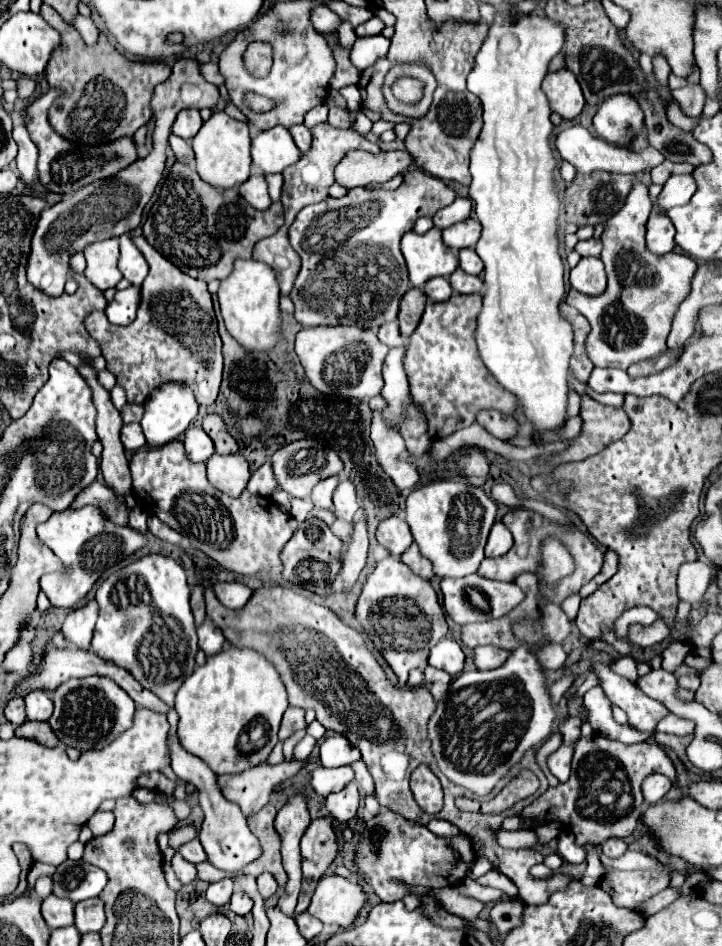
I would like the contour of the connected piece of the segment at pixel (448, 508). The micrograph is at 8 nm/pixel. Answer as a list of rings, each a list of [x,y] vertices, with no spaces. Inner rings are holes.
[[[432,482],[412,490],[406,498],[406,522],[422,556],[434,564],[434,574],[438,578],[460,578],[478,570],[496,512],[496,502],[482,488],[464,482]]]

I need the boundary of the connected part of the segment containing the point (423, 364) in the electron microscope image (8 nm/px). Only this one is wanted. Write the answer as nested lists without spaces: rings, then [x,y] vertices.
[[[452,294],[446,302],[428,302],[418,328],[408,338],[404,354],[404,372],[410,392],[428,412],[428,432],[432,438],[448,436],[460,428],[474,424],[476,414],[484,408],[494,408],[504,414],[516,410],[516,396],[504,392],[476,356],[476,316],[480,312],[480,294]]]

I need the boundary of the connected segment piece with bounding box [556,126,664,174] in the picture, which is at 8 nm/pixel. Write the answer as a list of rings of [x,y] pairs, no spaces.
[[[572,126],[566,128],[558,134],[556,138],[556,148],[560,152],[560,156],[566,162],[572,162],[574,168],[580,174],[592,174],[596,170],[604,170],[604,172],[620,172],[620,174],[638,174],[646,168],[654,168],[656,164],[660,164],[664,160],[664,156],[656,150],[652,150],[650,146],[644,152],[632,152],[632,150],[624,150],[624,148],[612,148],[612,144],[604,144],[600,140],[596,140],[596,136],[592,136],[586,128],[582,126]]]

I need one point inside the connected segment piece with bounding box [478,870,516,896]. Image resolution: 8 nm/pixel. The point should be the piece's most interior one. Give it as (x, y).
(494, 879)

